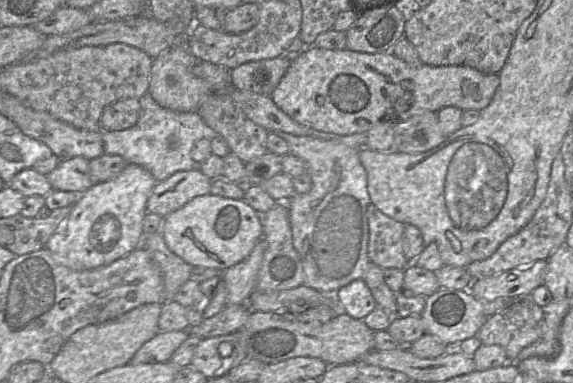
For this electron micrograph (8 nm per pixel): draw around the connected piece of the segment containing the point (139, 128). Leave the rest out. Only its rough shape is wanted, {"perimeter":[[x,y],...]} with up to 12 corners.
{"perimeter":[[147,92],[137,123],[101,130],[104,154],[156,182],[197,164],[195,142],[219,136],[196,112]]}

